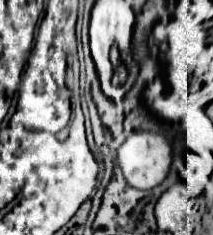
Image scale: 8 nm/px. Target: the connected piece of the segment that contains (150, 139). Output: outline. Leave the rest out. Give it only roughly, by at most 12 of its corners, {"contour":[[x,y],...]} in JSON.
{"contour":[[134,133],[118,165],[134,189],[160,185],[172,149],[160,133]]}

